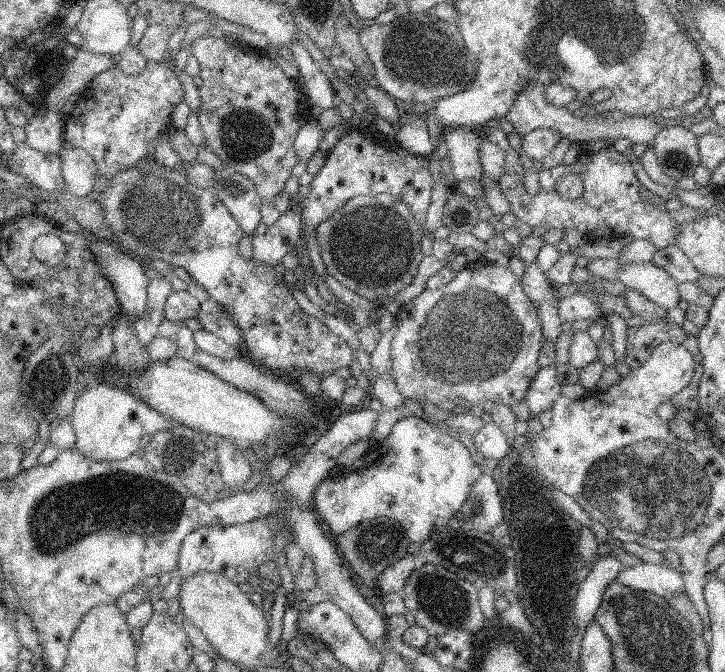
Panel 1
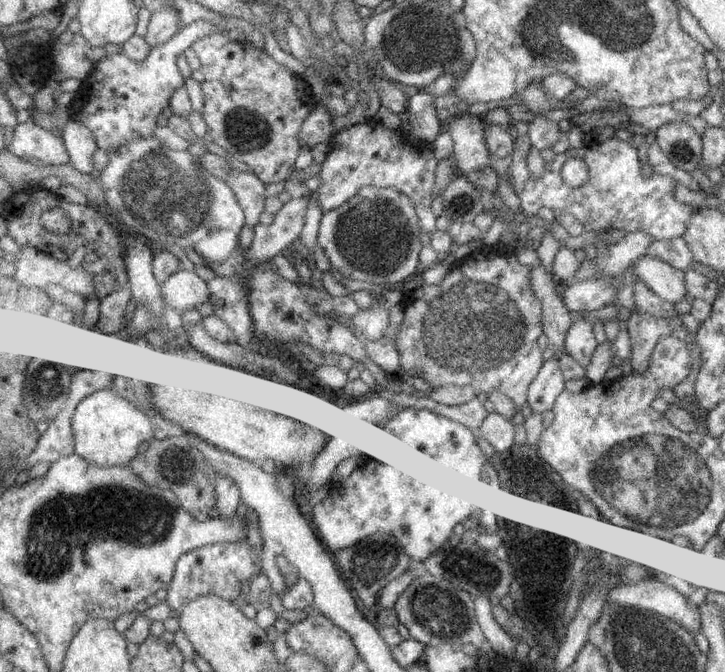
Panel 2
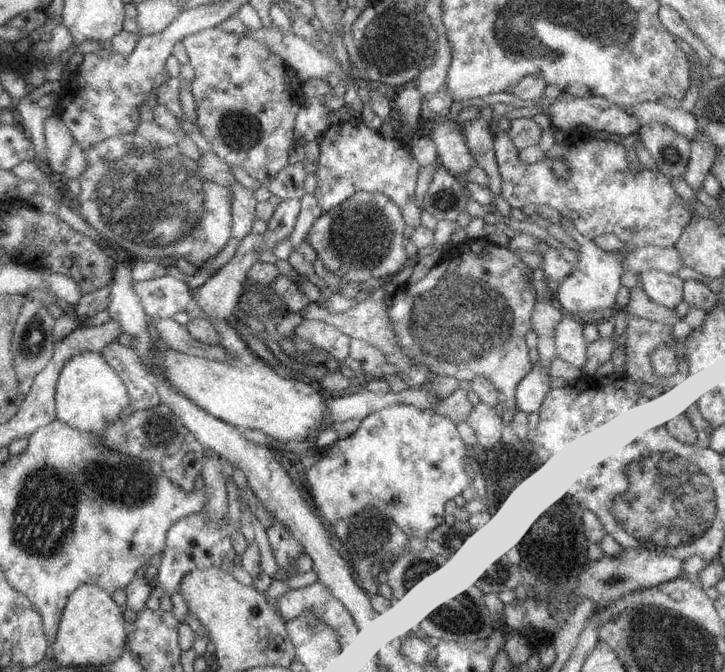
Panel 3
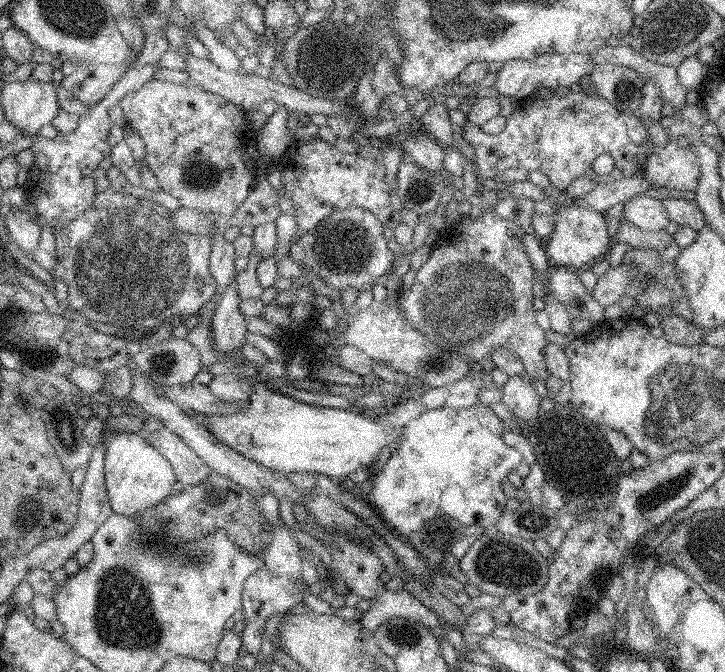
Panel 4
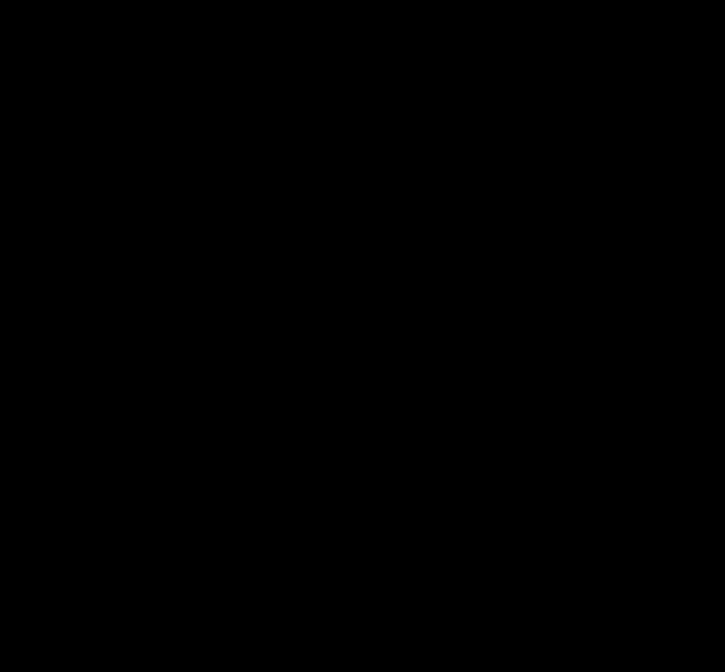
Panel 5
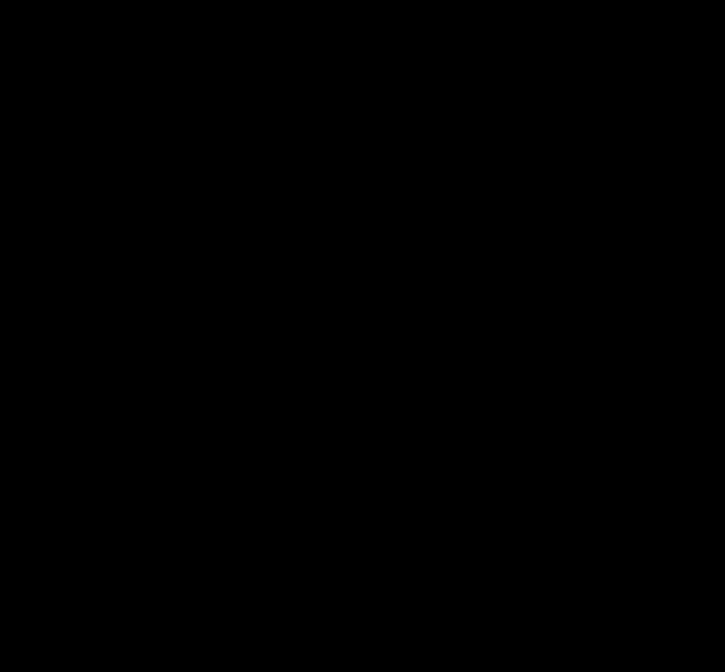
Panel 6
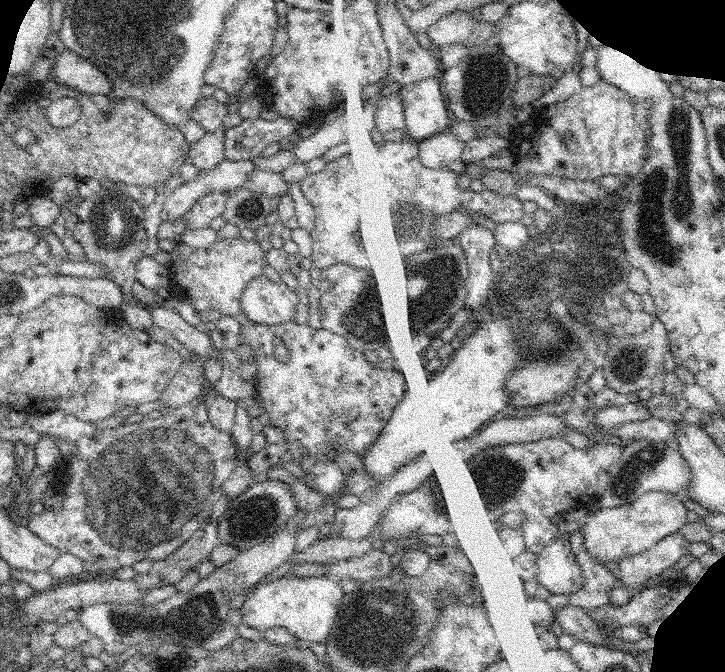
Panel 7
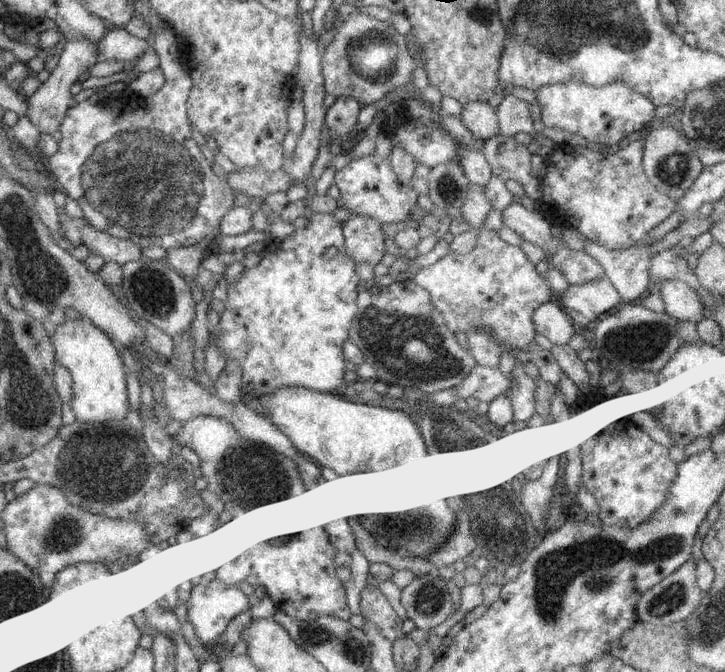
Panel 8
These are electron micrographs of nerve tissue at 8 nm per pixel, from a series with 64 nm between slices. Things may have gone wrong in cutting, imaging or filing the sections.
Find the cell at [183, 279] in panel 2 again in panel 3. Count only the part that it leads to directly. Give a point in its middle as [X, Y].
[163, 298]

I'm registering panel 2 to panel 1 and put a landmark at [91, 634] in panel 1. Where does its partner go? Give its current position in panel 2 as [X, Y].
[86, 651]

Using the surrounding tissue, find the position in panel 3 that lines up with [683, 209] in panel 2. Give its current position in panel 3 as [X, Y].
[675, 214]

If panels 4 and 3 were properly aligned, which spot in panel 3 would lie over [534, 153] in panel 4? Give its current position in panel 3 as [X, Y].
[567, 194]

